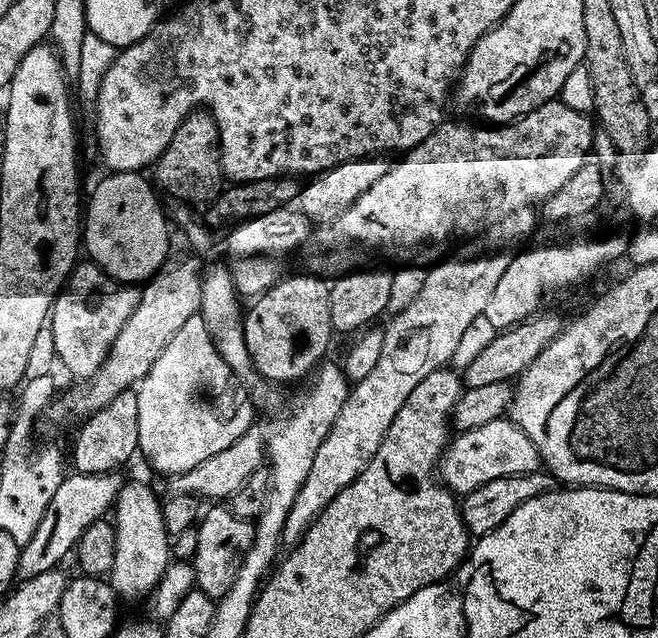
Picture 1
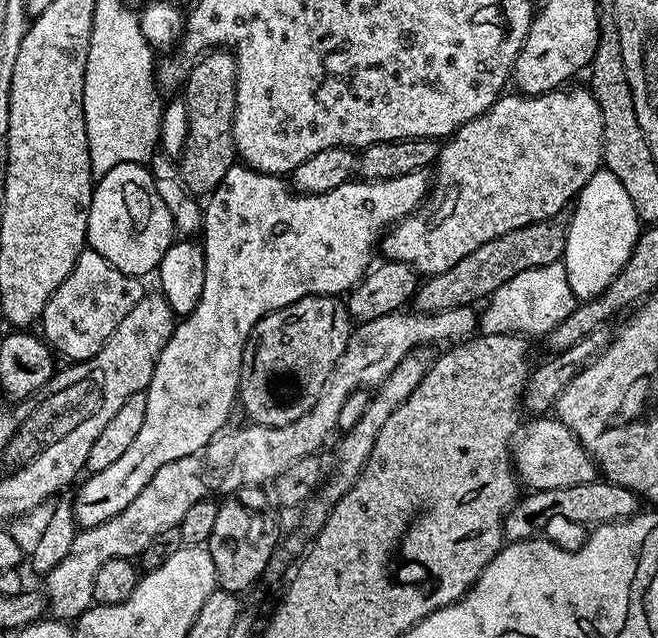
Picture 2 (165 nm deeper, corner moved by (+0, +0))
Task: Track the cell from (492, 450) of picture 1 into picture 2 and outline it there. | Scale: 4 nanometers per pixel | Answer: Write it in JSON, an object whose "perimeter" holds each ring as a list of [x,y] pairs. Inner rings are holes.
{"perimeter":[[[548,414],[529,419],[517,432],[512,445],[512,466],[519,483],[534,492],[566,490],[566,486],[593,484],[598,478],[596,463],[586,454],[582,442],[566,425]]]}

